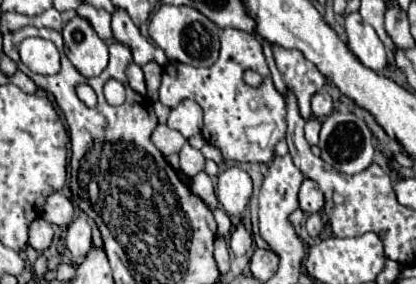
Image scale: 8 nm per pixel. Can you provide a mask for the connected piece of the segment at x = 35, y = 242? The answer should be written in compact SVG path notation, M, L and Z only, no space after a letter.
M37 218L29 226L29 246L37 252L45 251L52 243L54 232L43 218Z

